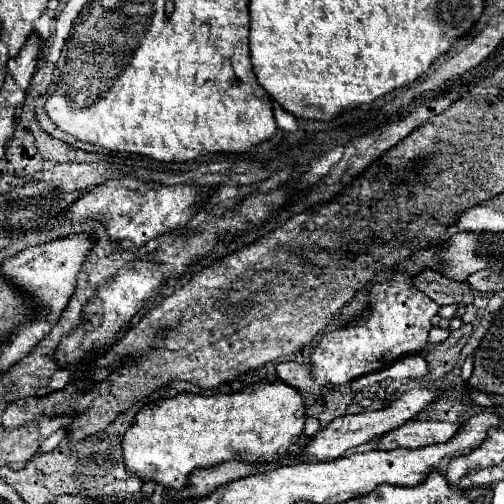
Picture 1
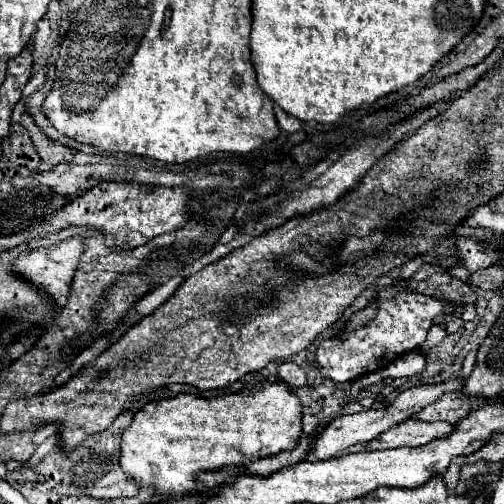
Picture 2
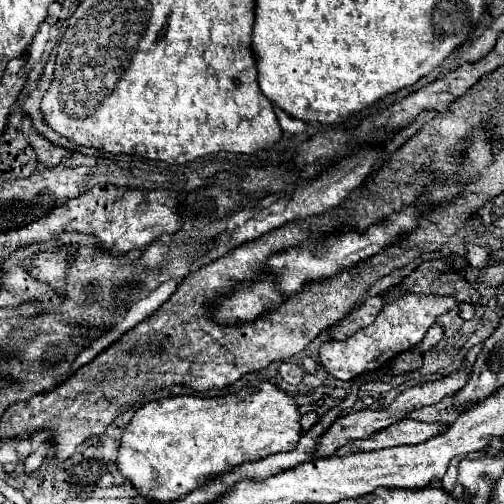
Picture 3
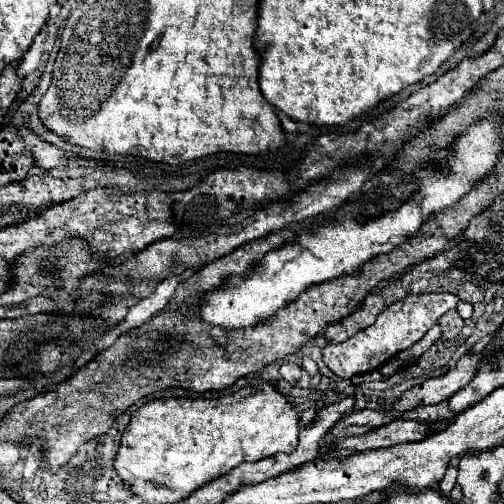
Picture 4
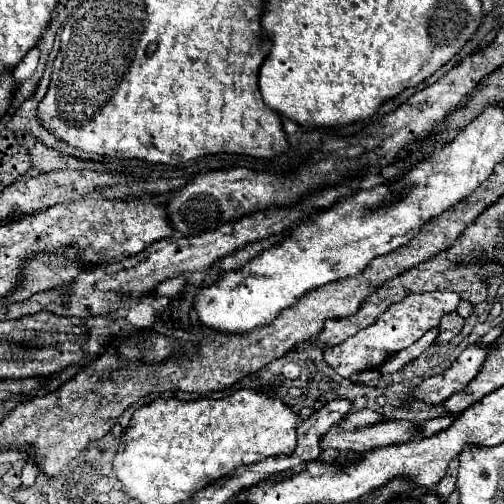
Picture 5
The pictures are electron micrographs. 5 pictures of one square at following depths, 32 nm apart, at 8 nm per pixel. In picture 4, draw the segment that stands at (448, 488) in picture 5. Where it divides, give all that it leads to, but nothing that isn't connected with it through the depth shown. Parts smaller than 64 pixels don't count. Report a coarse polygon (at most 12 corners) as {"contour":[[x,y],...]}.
{"contour":[[450,464],[438,490],[448,496],[456,484],[458,464]]}

